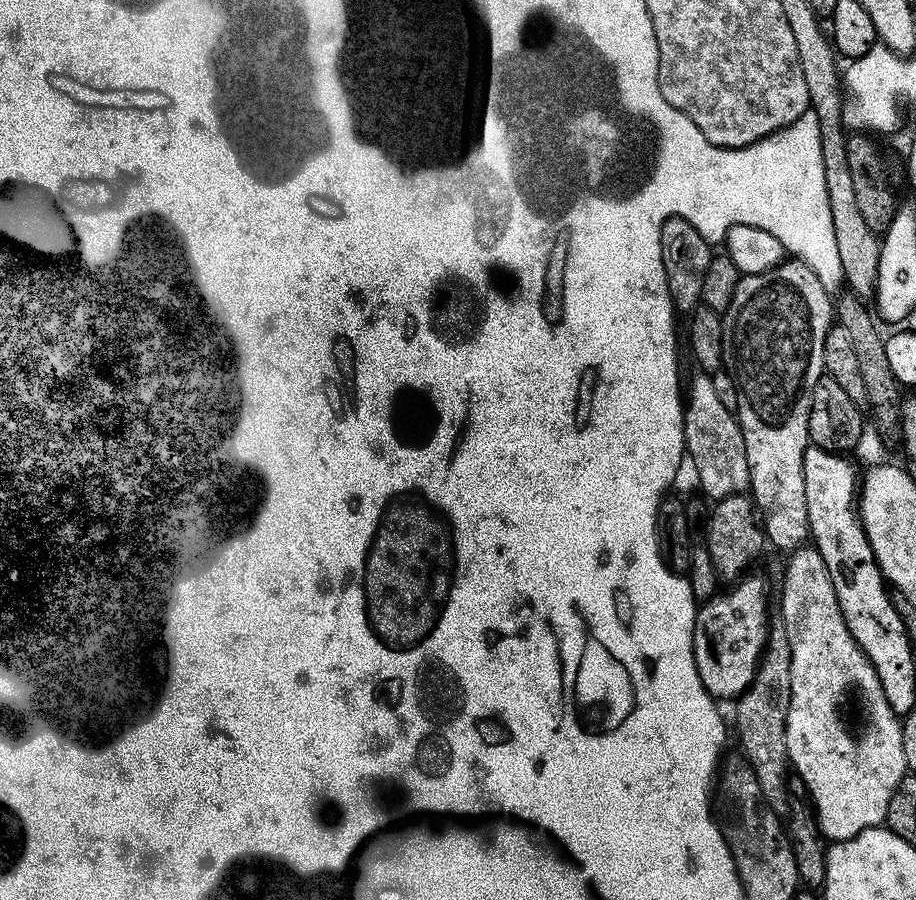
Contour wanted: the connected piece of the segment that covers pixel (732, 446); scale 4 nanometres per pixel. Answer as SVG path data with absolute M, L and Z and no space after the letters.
M697 374L686 388L684 407L684 443L692 468L700 479L700 488L715 502L727 496L738 496L749 491L746 442L742 438L740 421L735 411L727 409L717 397L711 375Z

